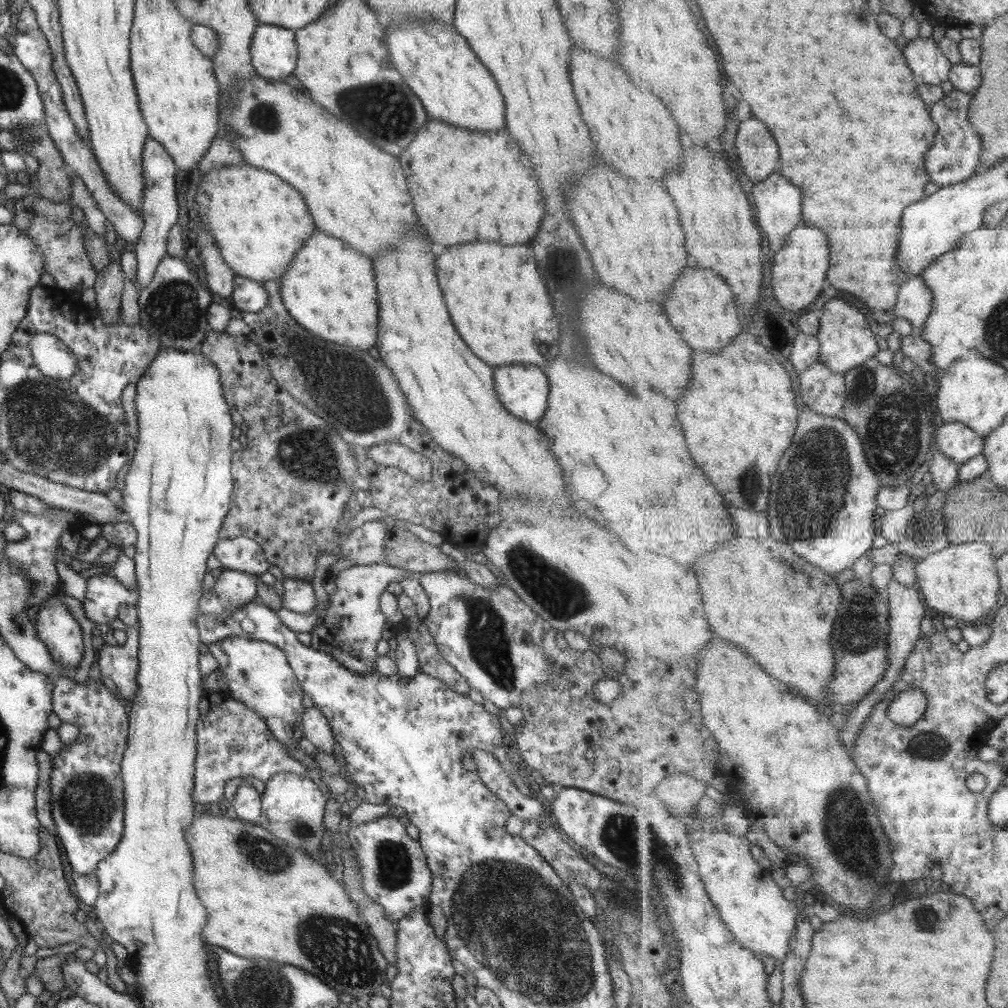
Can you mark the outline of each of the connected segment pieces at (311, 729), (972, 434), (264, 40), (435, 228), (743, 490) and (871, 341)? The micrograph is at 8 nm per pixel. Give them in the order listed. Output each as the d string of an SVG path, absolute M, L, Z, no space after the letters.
M305 707L302 711L301 722L302 738L309 740L317 752L334 754L333 744L335 740L330 729L330 724L317 707Z
M962 422L943 423L935 434L936 447L957 464L971 461L983 453L984 440L985 437Z
M258 24L249 43L249 56L257 75L283 82L293 73L298 61L294 31Z
M427 120L415 134L413 142L405 146L405 156L398 157L406 185L413 200L414 213L431 242L441 246L463 242L499 242L499 244L523 244L537 234L541 214L545 212L542 192L537 186L537 176L529 166L529 158L521 154L517 142L509 138L505 126L495 132L465 130L443 121Z
M741 333L740 336L741 338L739 338L739 336L735 338L737 342L733 341L729 348L725 348L725 350L721 350L721 352L717 352L717 354L715 354L715 352L707 354L707 352L699 352L699 350L695 352L697 358L693 358L693 382L691 382L689 390L685 390L685 398L681 398L681 402L679 402L679 412L677 412L677 414L681 414L685 438L687 438L687 442L689 442L689 450L691 450L693 458L695 458L695 462L709 474L709 478L711 478L711 482L717 486L717 490L721 490L721 494L725 494L725 500L727 500L729 504L737 506L737 508L767 511L769 499L772 494L772 486L774 485L773 474L777 472L779 460L783 458L785 450L787 450L794 441L798 426L800 425L800 415L802 411L799 411L799 406L797 406L797 402L795 402L795 400L797 400L797 394L791 390L791 388L793 388L791 376L789 376L789 372L779 364L777 357L775 358L763 344L759 344L755 336L749 333Z
M832 298L825 303L820 317L818 334L821 343L820 361L839 374L846 374L850 370L864 365L880 351L875 333L876 329L871 319L867 319L859 308L851 306L843 299Z

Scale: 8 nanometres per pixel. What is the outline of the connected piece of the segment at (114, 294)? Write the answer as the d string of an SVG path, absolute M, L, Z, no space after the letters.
M110 259L110 263L96 273L92 286L96 298L95 310L101 315L106 325L112 325L112 322L119 317L124 281L120 261Z

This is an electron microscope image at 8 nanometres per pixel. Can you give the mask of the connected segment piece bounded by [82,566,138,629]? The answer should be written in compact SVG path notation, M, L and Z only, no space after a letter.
M111 566L104 569L104 572L89 578L85 582L85 600L82 602L85 617L103 629L109 627L111 622L117 618L117 609L121 605L135 605L138 596L137 588L133 589L133 591L127 591L119 581L115 580Z

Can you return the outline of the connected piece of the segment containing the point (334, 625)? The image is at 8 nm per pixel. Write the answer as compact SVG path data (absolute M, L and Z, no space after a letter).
M385 563L368 566L353 565L341 570L335 576L335 590L329 594L329 604L323 618L317 620L310 636L310 647L328 654L341 666L357 676L376 672L375 661L378 657L376 644L382 639L382 630L386 624L385 616L380 612L379 595L391 582L401 578L416 576L403 569L393 568Z

